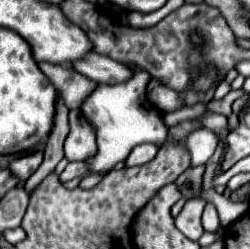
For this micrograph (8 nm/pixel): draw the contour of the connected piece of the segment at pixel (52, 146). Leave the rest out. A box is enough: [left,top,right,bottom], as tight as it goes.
[24,99,68,193]

